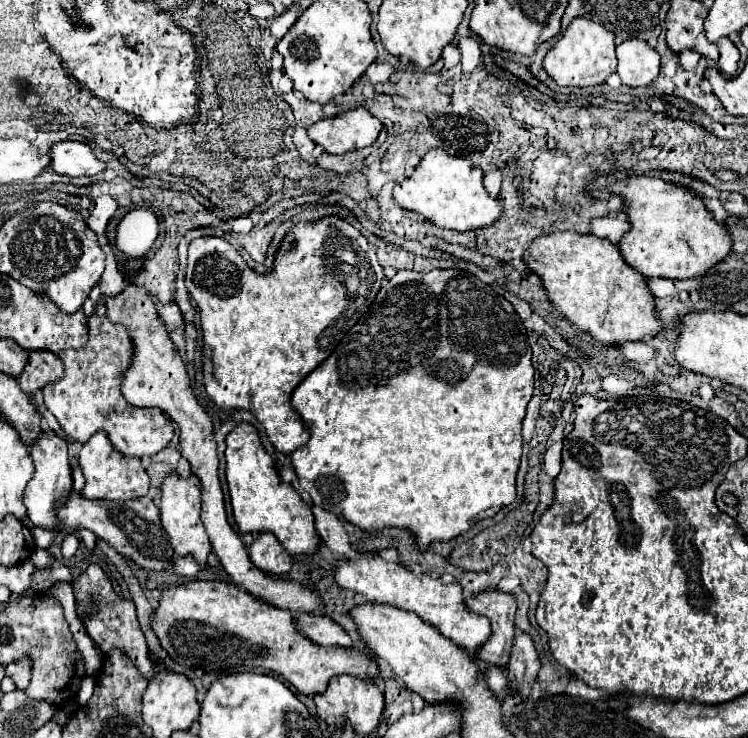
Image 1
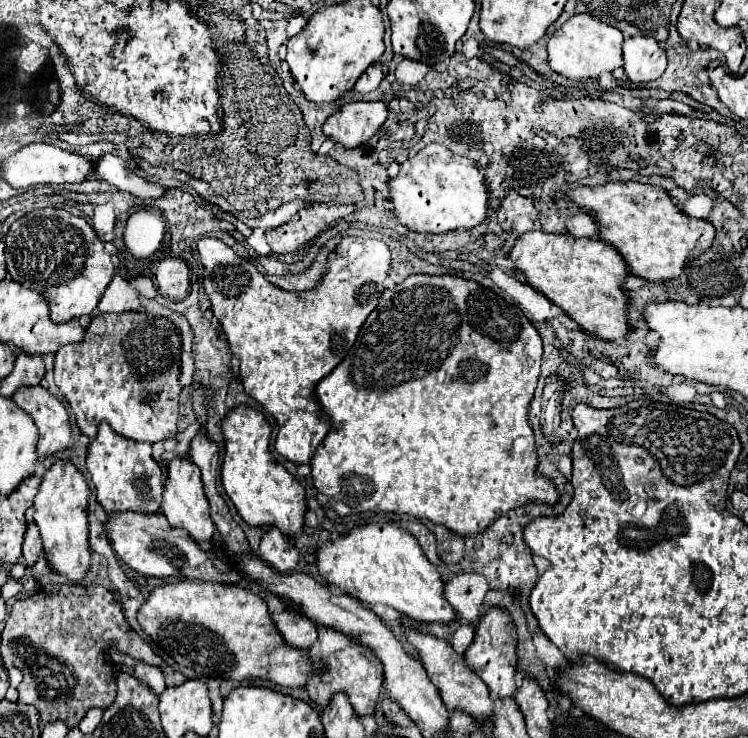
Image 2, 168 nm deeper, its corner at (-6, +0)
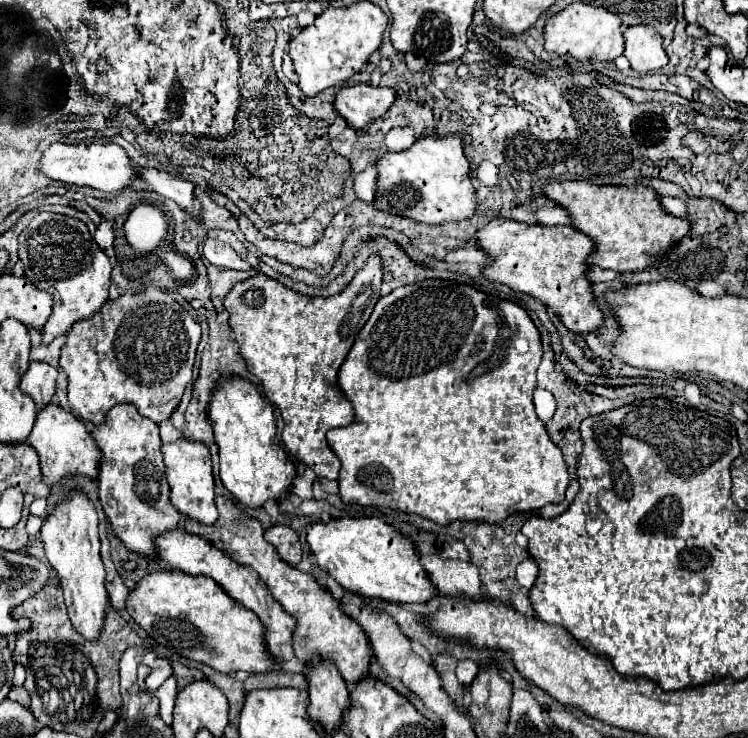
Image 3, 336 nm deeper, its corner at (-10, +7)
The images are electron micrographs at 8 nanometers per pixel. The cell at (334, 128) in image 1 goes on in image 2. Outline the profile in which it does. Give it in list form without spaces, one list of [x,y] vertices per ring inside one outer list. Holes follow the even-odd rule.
[[[350,101],[330,115],[324,123],[324,135],[344,147],[358,147],[372,139],[388,117],[382,101]]]

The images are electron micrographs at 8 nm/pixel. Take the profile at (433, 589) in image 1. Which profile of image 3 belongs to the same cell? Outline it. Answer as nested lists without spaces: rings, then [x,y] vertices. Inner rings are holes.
[[[338,518],[328,524],[312,524],[306,540],[322,570],[326,570],[342,588],[350,588],[366,598],[398,604],[424,604],[438,594],[436,586],[428,582],[428,572],[424,572],[420,564],[414,542],[382,518]]]

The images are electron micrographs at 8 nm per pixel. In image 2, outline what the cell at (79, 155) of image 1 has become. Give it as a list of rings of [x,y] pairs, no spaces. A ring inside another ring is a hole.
[[[104,155],[102,159],[96,161],[96,165],[98,165],[96,179],[106,179],[116,189],[128,191],[140,199],[158,199],[166,193],[164,187],[150,183],[150,181],[142,179],[140,175],[136,175],[130,169],[130,165],[116,155]]]

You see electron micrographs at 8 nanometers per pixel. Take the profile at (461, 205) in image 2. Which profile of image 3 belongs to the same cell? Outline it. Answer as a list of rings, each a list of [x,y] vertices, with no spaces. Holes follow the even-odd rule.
[[[426,136],[416,140],[408,150],[384,154],[378,160],[378,192],[374,206],[382,212],[400,214],[424,224],[460,222],[474,216],[478,194],[470,178],[470,162],[464,154],[462,140],[456,136]]]

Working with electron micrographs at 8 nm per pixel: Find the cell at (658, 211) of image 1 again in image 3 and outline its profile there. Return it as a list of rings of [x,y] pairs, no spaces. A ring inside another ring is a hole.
[[[550,182],[544,194],[564,206],[572,216],[574,228],[594,240],[596,250],[588,262],[616,272],[644,272],[652,268],[652,264],[692,228],[686,218],[666,212],[656,190],[646,184],[594,186],[588,182]]]

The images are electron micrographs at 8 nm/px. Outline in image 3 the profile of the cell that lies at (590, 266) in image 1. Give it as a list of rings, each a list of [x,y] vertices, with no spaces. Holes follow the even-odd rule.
[[[494,218],[478,234],[478,244],[490,254],[492,262],[484,268],[488,280],[502,282],[512,290],[526,292],[546,306],[552,306],[562,324],[572,332],[594,332],[602,326],[604,316],[598,308],[588,280],[588,254],[594,252],[590,236],[572,226],[530,226],[514,220]]]

